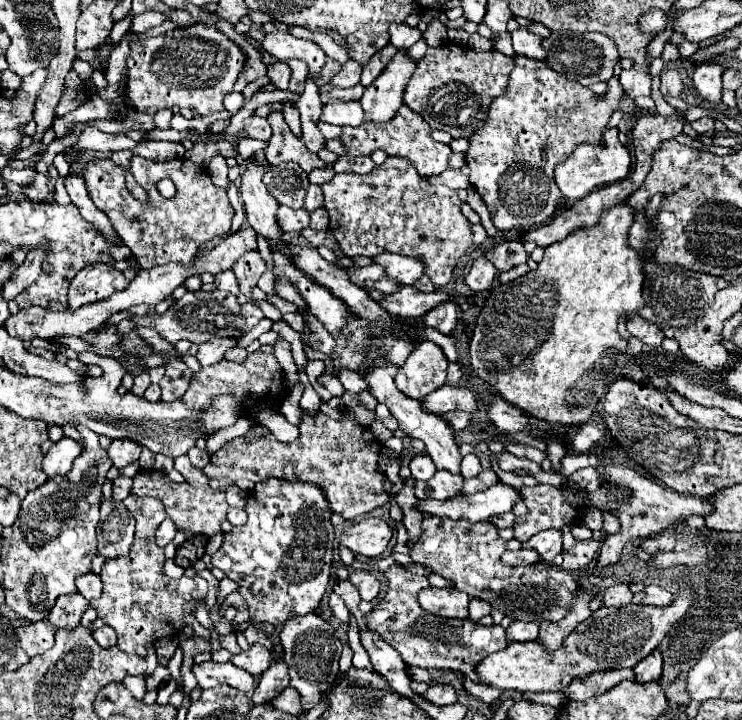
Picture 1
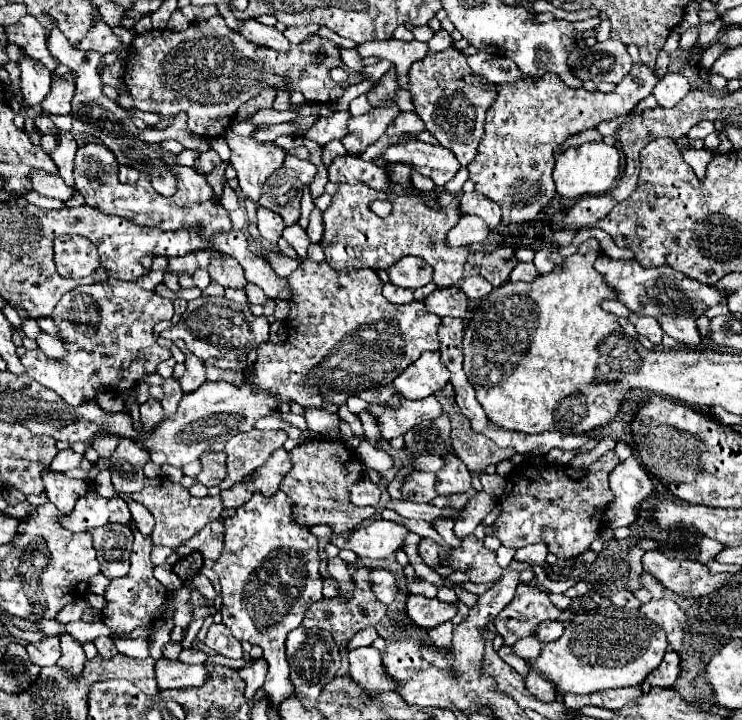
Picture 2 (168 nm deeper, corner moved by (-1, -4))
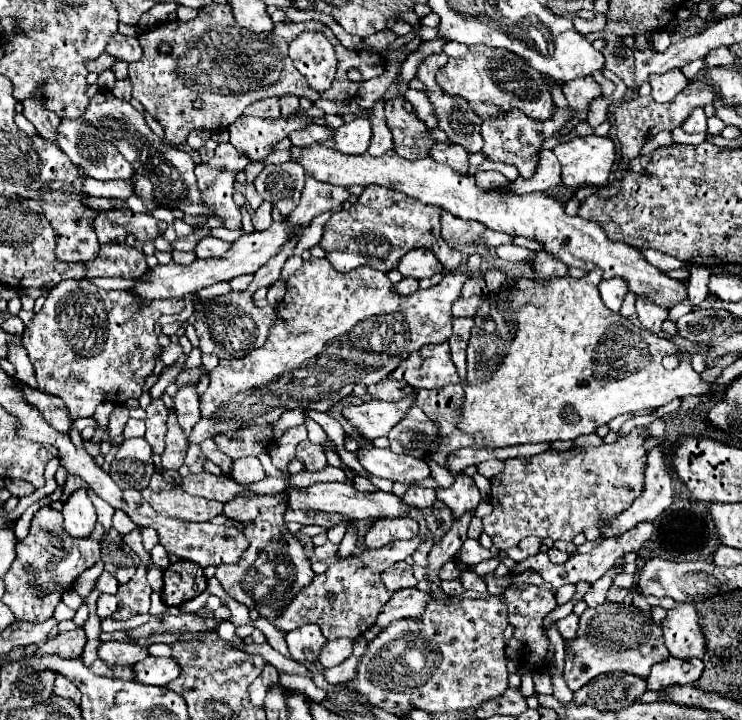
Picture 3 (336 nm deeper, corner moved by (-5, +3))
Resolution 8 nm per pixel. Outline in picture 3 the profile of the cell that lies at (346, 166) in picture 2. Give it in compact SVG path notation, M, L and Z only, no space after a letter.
M308 144L302 148L292 146L290 154L292 154L290 156L292 162L300 164L308 176L320 182L336 184L336 186L354 186L354 184L386 186L406 196L414 196L424 204L436 204L462 220L476 220L490 230L536 240L544 246L546 254L550 254L556 260L562 260L568 266L576 266L586 272L602 270L604 280L610 280L614 276L626 278L628 288L636 296L648 296L662 308L670 308L688 296L686 286L680 280L672 280L662 270L654 268L642 256L642 252L638 252L628 244L608 240L600 224L594 224L580 216L568 216L564 212L564 206L556 198L546 196L544 192L516 196L512 194L510 188L484 190L476 184L474 176L456 174L448 164L440 164L430 158L406 160L398 156L394 150L388 150L386 154L376 158L370 154L342 156L340 152L334 152L334 148L326 148L324 144Z

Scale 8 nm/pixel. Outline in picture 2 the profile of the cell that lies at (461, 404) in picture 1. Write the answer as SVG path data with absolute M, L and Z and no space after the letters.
M434 395L418 401L402 399L402 407L398 407L398 411L386 407L386 411L378 417L378 425L380 425L382 437L390 441L394 437L404 437L406 431L414 429L424 421L438 419L442 413L444 413L442 405Z

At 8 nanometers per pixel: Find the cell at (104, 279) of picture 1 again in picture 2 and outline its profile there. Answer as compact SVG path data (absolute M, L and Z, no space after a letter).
M106 279L78 285L58 301L52 315L70 355L64 359L48 359L38 349L26 351L20 361L34 381L56 391L66 403L76 407L84 399L94 397L98 387L108 387L118 393L134 387L142 375L154 373L160 361L170 359L172 351L156 345L152 329L158 321L172 319L172 315L170 299L154 291L144 291L130 281Z

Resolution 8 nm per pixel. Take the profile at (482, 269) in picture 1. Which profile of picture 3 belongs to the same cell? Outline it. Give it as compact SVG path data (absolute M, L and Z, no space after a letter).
M470 278L466 280L464 288L462 288L462 296L464 298L470 298L470 296L486 296L488 294L488 288L484 284L482 278Z

